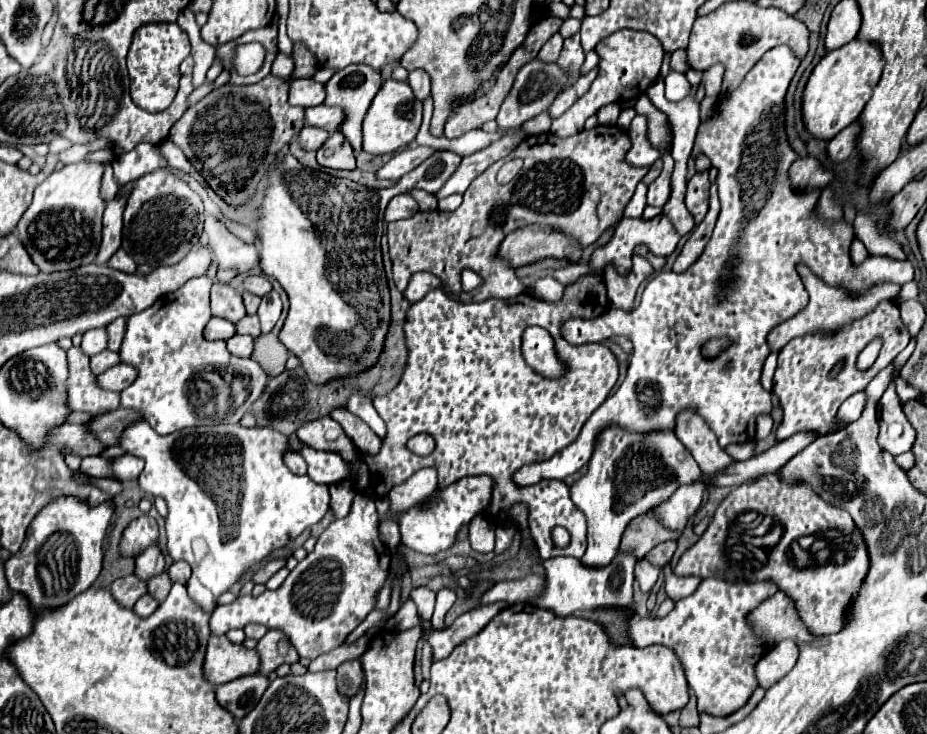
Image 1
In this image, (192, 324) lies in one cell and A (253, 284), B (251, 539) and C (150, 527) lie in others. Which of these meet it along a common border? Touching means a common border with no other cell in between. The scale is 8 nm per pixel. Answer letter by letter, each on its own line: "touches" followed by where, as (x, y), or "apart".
A: apart
B: touches (185, 427)
C: apart

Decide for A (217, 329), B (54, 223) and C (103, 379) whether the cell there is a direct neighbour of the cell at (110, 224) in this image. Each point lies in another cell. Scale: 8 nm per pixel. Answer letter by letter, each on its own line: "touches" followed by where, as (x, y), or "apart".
A: apart
B: touches (100, 233)
C: apart

